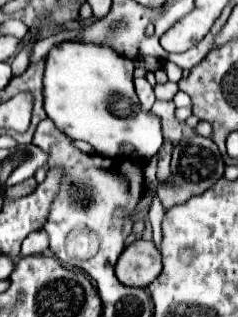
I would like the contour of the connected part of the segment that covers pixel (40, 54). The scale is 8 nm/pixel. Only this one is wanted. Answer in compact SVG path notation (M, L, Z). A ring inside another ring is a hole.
M80 29L75 30L65 30L60 31L59 33L52 35L47 38L39 39L32 50L31 56L30 56L30 65L38 62L41 60L44 56L47 55L49 52L49 49L53 47L53 45L59 44L65 40L69 40L75 36L78 36L80 33Z

